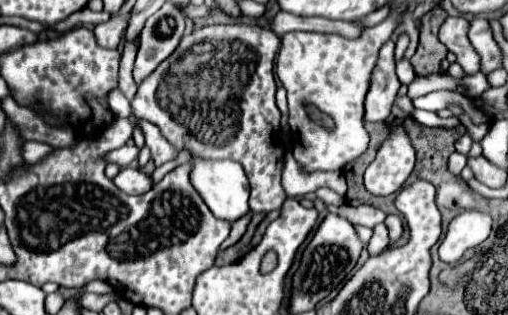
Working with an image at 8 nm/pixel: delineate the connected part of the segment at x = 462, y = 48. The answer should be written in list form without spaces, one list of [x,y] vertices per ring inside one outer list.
[[[447,18],[443,26],[439,28],[439,40],[447,46],[449,52],[457,56],[457,62],[467,74],[479,72],[479,56],[475,56],[475,50],[471,48],[471,42],[467,40],[467,20],[465,18]]]

